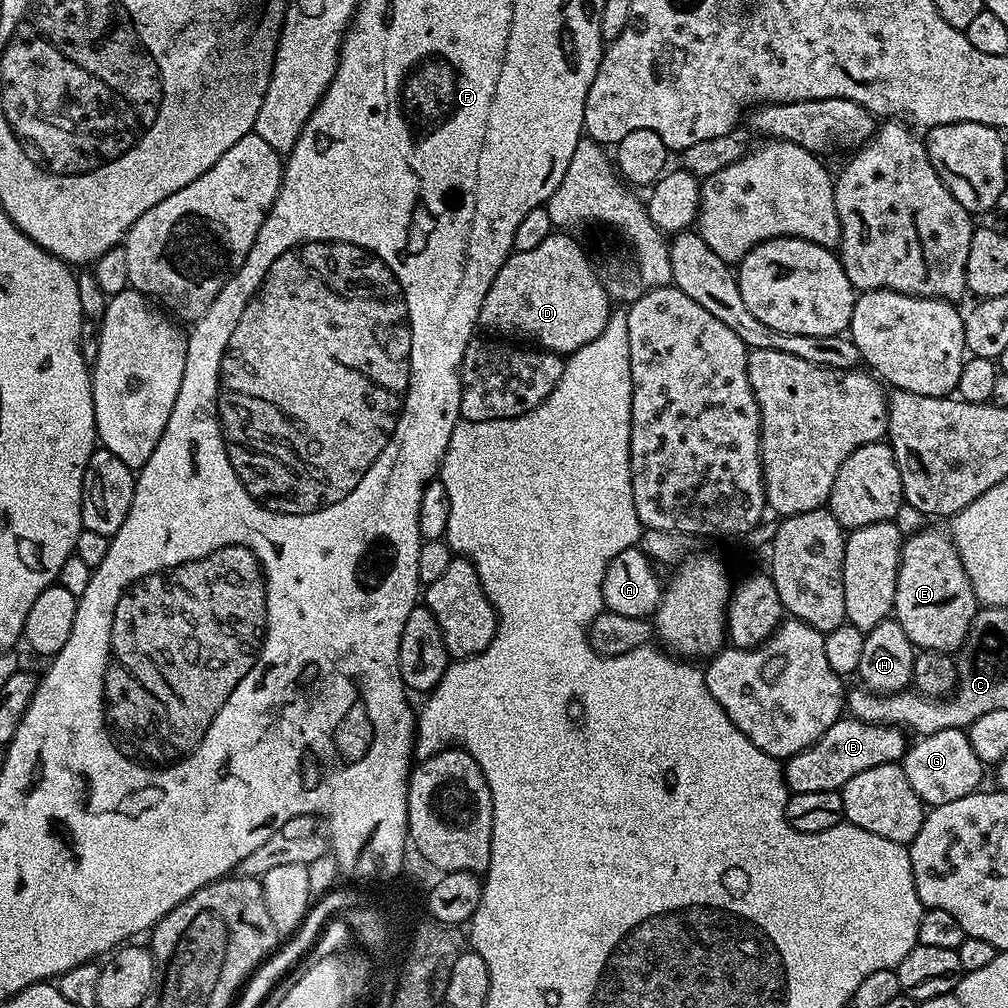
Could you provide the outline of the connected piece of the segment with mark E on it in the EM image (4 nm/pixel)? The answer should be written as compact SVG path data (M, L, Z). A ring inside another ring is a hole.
M925 526L903 541L892 610L895 620L900 623L902 630L906 630L906 638L910 638L917 649L952 654L964 645L972 619L978 611L978 601L962 566L962 558L958 558L951 535L945 529L943 532L940 528Z

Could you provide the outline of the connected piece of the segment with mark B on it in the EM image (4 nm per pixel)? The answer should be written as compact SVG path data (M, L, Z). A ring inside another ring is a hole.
M841 718L818 738L806 750L789 756L783 765L784 782L789 793L801 792L811 794L813 790L830 790L843 788L854 774L862 774L862 770L874 770L874 766L894 764L903 761L905 752L910 747L910 740L905 729L895 724L867 724L861 720Z

